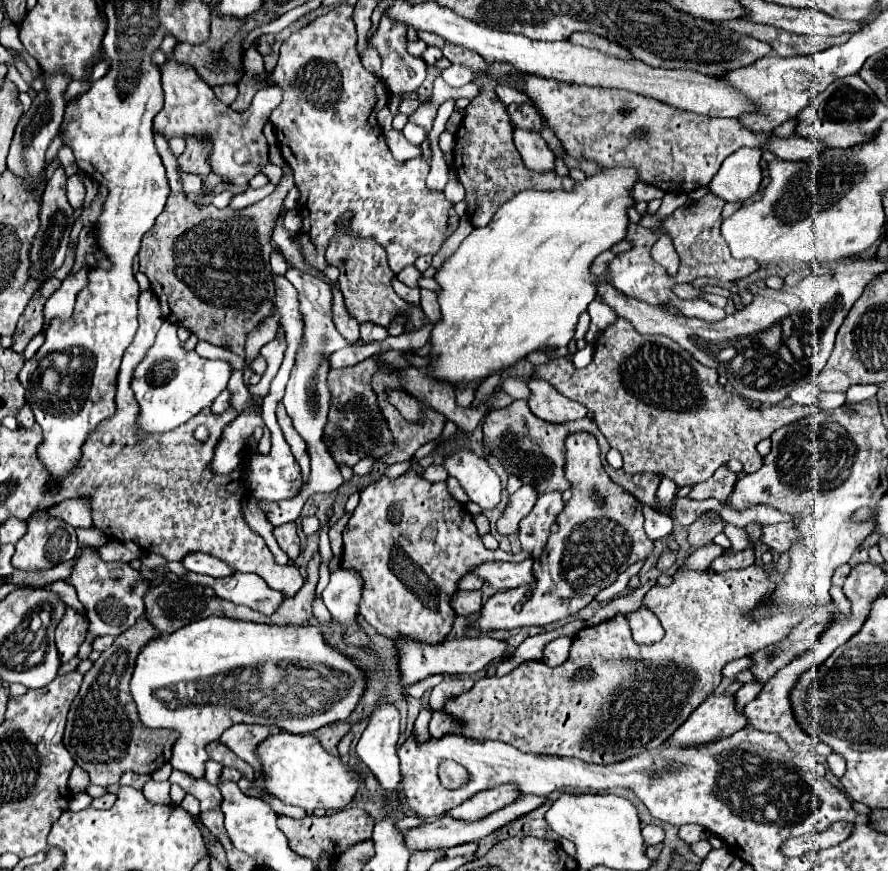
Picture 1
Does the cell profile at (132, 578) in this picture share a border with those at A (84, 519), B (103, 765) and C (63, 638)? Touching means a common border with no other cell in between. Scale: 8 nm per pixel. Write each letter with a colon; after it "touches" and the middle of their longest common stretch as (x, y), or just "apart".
A: apart
B: touches (126, 630)
C: touches (85, 637)

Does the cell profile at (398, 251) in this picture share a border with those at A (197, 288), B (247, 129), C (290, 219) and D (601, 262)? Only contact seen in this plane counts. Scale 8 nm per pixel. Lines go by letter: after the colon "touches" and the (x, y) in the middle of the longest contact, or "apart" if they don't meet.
A: touches (293, 177)
B: touches (280, 100)
C: touches (300, 220)
D: apart

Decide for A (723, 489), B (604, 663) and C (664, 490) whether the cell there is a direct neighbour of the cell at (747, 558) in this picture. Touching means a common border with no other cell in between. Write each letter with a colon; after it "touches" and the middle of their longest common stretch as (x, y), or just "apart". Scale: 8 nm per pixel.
A: apart
B: touches (730, 569)
C: apart

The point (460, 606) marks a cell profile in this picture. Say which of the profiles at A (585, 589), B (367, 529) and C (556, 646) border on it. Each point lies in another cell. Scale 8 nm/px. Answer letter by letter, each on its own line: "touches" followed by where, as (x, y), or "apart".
A: touches (479, 611)
B: touches (450, 604)
C: apart

